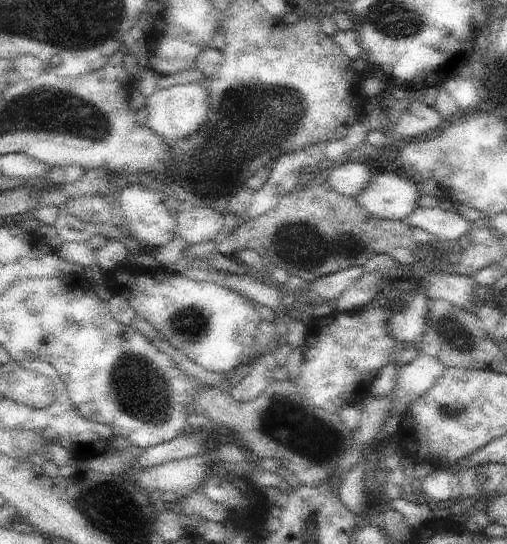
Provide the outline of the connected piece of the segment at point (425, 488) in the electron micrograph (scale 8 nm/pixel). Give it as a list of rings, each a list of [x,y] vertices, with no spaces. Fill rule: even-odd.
[[[435,468],[417,481],[418,489],[431,503],[454,501],[456,497],[462,495],[462,486],[459,477],[454,472],[440,468]]]

